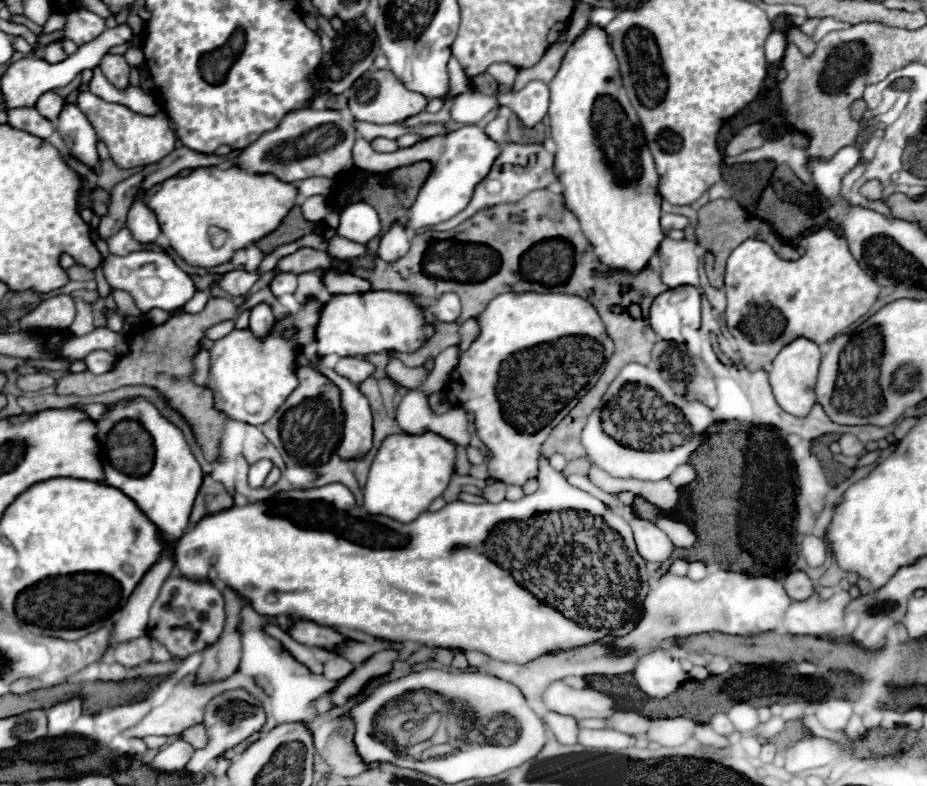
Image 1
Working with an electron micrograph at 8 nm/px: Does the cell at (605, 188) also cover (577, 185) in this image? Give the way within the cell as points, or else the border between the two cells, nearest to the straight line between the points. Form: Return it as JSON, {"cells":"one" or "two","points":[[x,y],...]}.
{"cells":"one","points":[[583,173]]}

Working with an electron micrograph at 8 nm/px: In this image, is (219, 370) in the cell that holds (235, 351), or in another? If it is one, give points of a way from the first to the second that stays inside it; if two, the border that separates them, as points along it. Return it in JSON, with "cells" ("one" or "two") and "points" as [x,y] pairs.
{"cells":"one","points":[[231,365]]}

